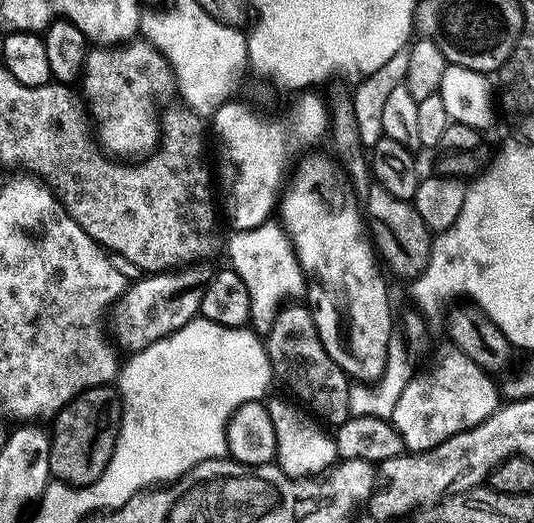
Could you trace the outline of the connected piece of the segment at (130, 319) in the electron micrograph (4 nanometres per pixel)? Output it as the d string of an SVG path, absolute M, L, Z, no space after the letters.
M209 262L187 264L168 272L155 272L142 275L125 289L119 301L117 314L112 315L111 326L115 328L116 341L122 349L129 348L130 353L142 352L147 346L167 338L187 322L191 322L200 313L205 287L209 285L215 271Z

